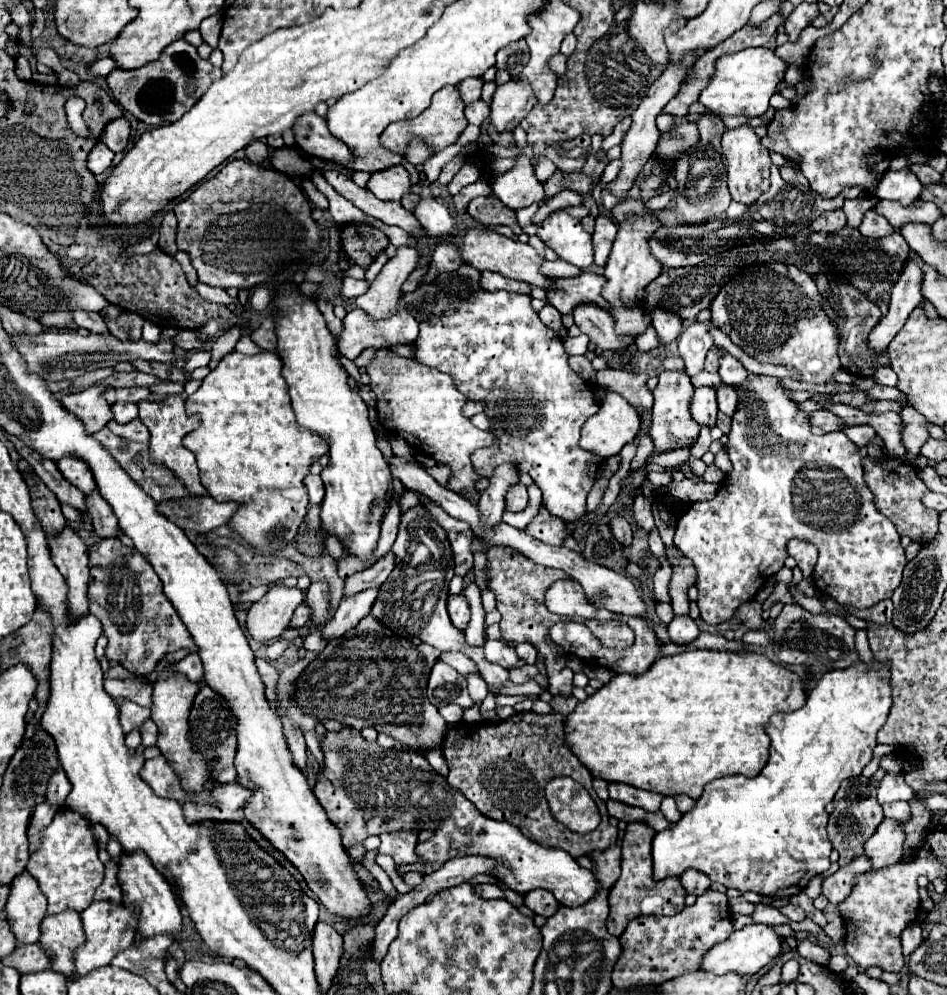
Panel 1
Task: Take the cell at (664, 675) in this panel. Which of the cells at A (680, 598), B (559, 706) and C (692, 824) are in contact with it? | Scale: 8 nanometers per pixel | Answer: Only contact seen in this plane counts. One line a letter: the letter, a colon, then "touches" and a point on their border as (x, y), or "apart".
A: apart
B: touches (573, 710)
C: touches (768, 749)

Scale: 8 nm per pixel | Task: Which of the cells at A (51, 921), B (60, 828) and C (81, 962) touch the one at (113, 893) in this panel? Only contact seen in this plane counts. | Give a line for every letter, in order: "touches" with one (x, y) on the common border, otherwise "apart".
A: apart
B: touches (100, 883)
C: touches (107, 901)

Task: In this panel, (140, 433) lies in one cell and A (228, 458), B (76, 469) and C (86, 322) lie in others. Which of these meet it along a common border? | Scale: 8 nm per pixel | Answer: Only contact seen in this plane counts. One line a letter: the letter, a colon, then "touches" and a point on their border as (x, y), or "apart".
A: apart
B: apart
C: apart

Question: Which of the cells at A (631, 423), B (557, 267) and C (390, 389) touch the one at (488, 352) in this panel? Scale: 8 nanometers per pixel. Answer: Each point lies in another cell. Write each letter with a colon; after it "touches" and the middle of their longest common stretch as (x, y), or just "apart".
A: touches (580, 435)
B: apart
C: touches (445, 373)

